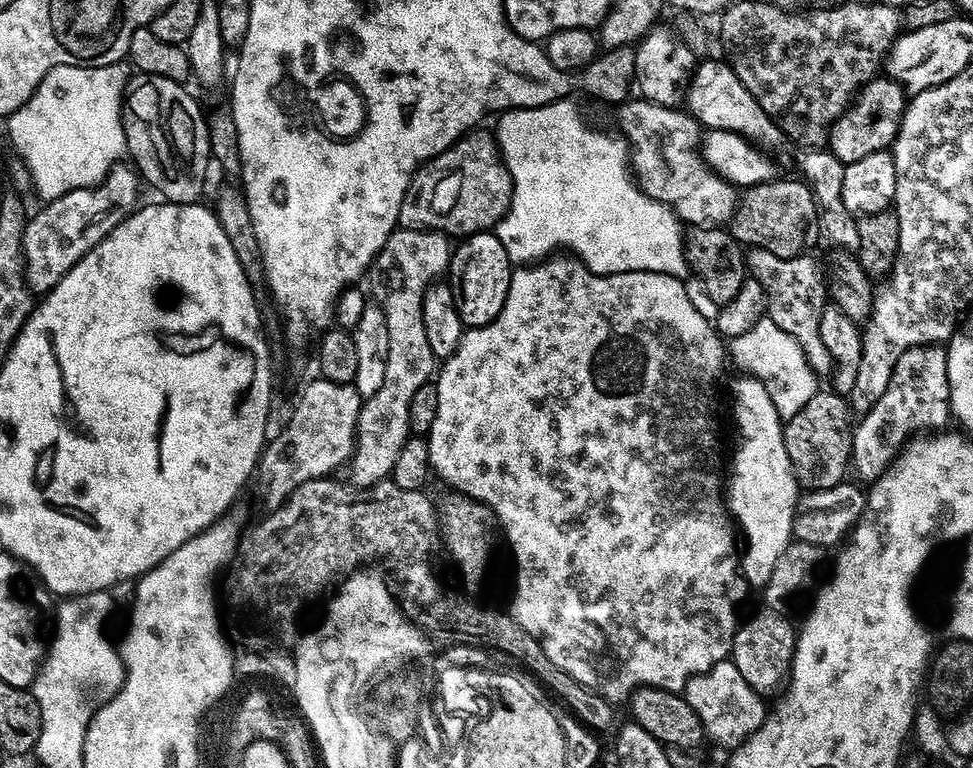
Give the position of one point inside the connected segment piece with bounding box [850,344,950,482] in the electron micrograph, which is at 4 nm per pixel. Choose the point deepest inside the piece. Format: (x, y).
(916, 400)

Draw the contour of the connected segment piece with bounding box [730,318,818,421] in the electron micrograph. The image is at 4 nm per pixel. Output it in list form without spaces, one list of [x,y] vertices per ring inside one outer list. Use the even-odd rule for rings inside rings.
[[[770,319],[759,320],[750,326],[750,330],[746,330],[746,334],[738,334],[738,338],[730,341],[730,360],[740,367],[741,373],[764,384],[781,421],[794,418],[794,414],[798,414],[798,410],[802,410],[802,406],[806,406],[806,402],[810,402],[818,390],[818,377],[806,362],[802,346],[798,346],[798,342],[794,342],[786,330],[778,330]]]

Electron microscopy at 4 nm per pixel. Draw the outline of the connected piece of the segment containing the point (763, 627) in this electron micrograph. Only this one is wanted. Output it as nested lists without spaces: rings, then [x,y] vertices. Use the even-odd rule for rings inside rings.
[[[761,607],[761,612],[756,612],[752,617],[745,619],[743,623],[736,629],[736,639],[732,641],[732,651],[730,659],[734,666],[738,666],[738,674],[742,674],[742,678],[746,678],[746,682],[752,687],[761,698],[775,697],[781,691],[782,685],[787,681],[788,673],[792,671],[792,659],[794,658],[794,650],[796,649],[797,625],[791,624],[784,617],[783,611]]]

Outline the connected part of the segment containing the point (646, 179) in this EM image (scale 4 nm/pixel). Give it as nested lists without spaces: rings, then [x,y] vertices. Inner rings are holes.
[[[643,98],[629,99],[619,105],[618,112],[619,131],[630,149],[630,171],[644,195],[670,206],[685,225],[697,228],[727,225],[736,213],[738,189],[735,184],[721,180],[705,164],[698,151],[702,125],[679,107],[667,108]]]

